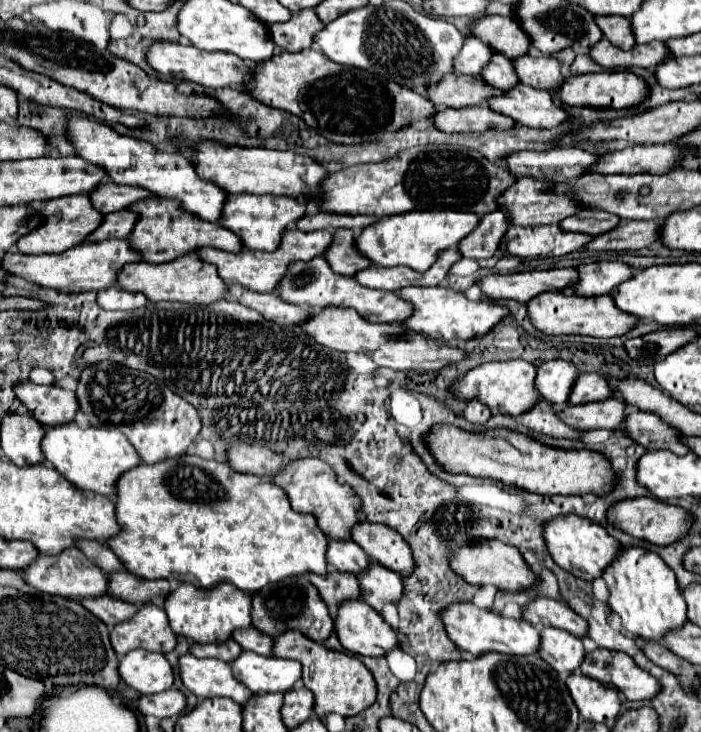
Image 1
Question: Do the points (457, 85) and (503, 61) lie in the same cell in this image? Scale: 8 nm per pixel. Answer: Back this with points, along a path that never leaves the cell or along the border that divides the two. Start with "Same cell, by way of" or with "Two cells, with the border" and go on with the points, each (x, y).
Two cells, with the border (481, 75), (485, 82), (488, 82), (495, 88), (505, 91)

